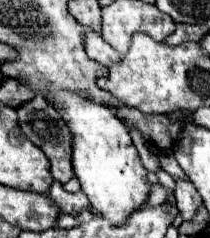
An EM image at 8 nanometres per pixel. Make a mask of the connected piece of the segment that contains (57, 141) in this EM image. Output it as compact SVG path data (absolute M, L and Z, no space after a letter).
M40 94L34 96L32 100L24 102L22 106L16 108L18 112L18 124L22 134L34 142L50 160L50 174L54 180L58 180L60 184L66 184L74 172L70 166L70 132L66 130L66 124L62 122L62 116L56 112L56 108L52 104L48 104Z

